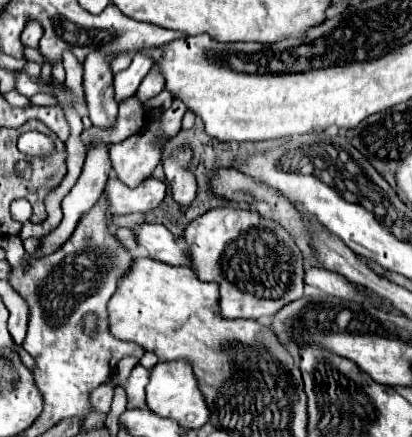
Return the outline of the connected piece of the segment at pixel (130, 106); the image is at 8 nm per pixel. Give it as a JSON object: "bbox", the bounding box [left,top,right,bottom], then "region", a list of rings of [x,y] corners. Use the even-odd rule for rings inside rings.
{"bbox":[82,97,146,143],"region":[[[130,97],[124,103],[120,103],[120,111],[118,111],[118,119],[114,127],[110,129],[90,127],[82,135],[86,143],[90,143],[92,139],[102,139],[104,143],[120,143],[128,139],[130,135],[136,135],[144,127],[144,123],[146,119],[144,119],[142,103],[136,97]]]}

